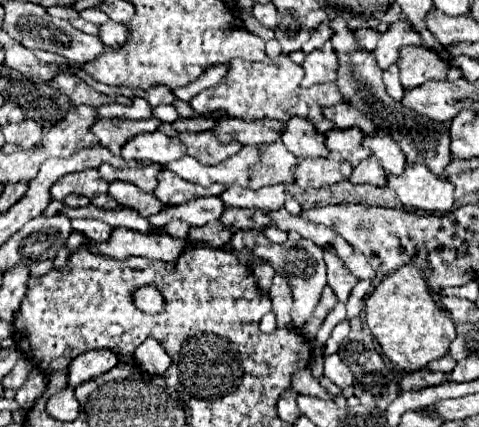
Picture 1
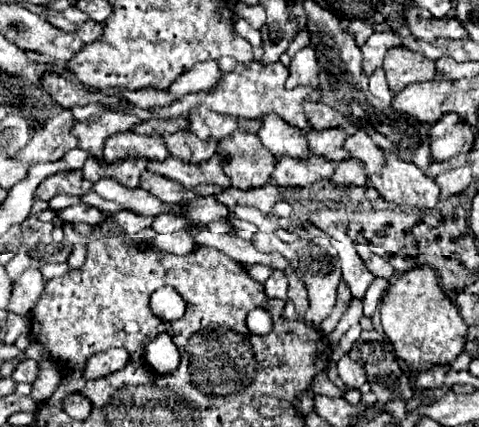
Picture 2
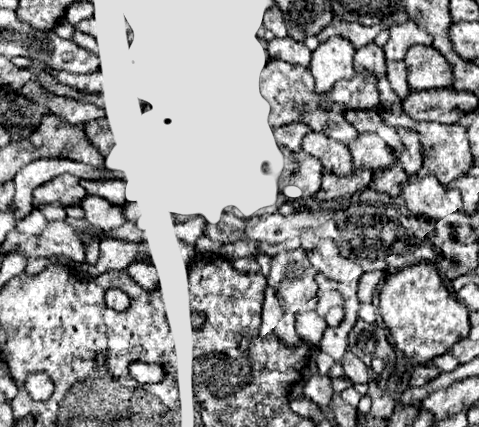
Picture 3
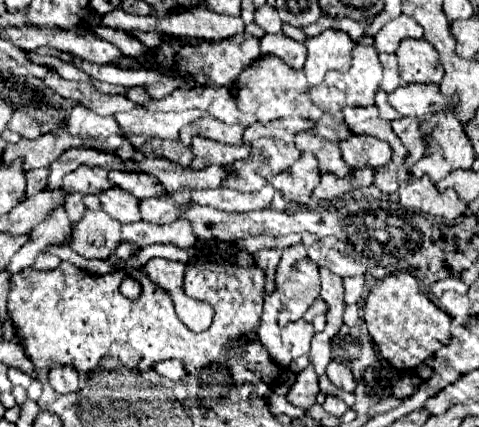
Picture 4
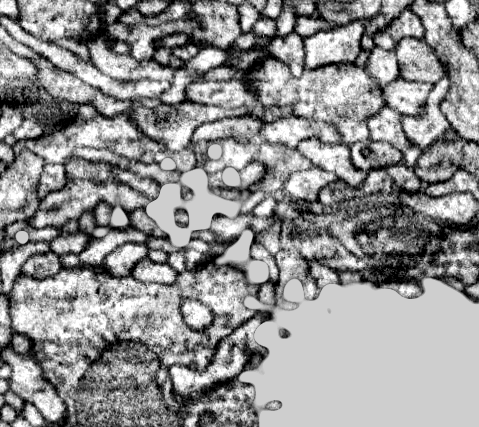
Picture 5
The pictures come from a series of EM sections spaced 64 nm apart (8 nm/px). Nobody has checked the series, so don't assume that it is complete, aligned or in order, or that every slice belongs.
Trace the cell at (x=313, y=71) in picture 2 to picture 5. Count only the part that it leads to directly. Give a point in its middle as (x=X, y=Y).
(x=342, y=45)

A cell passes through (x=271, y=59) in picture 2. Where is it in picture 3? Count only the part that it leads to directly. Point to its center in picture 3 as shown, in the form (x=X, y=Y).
(x=306, y=10)

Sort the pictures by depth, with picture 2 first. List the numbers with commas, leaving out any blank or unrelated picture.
2, 1, 3, 4, 5

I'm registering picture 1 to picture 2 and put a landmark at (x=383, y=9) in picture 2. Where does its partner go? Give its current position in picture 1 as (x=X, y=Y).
(x=396, y=8)

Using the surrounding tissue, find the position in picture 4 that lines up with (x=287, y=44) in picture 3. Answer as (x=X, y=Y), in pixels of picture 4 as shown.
(x=280, y=39)

